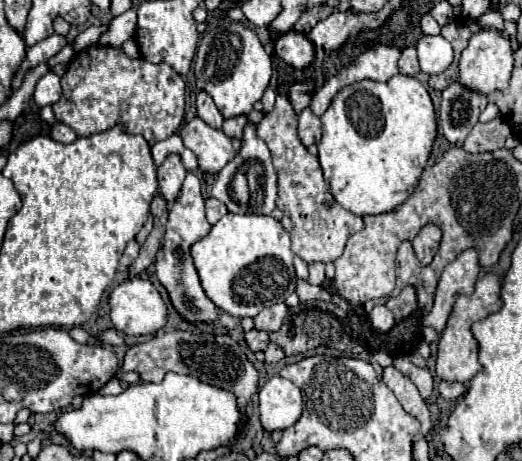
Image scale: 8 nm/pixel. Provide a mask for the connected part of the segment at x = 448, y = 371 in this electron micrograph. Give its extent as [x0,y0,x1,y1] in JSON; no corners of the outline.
[436,273,500,383]

